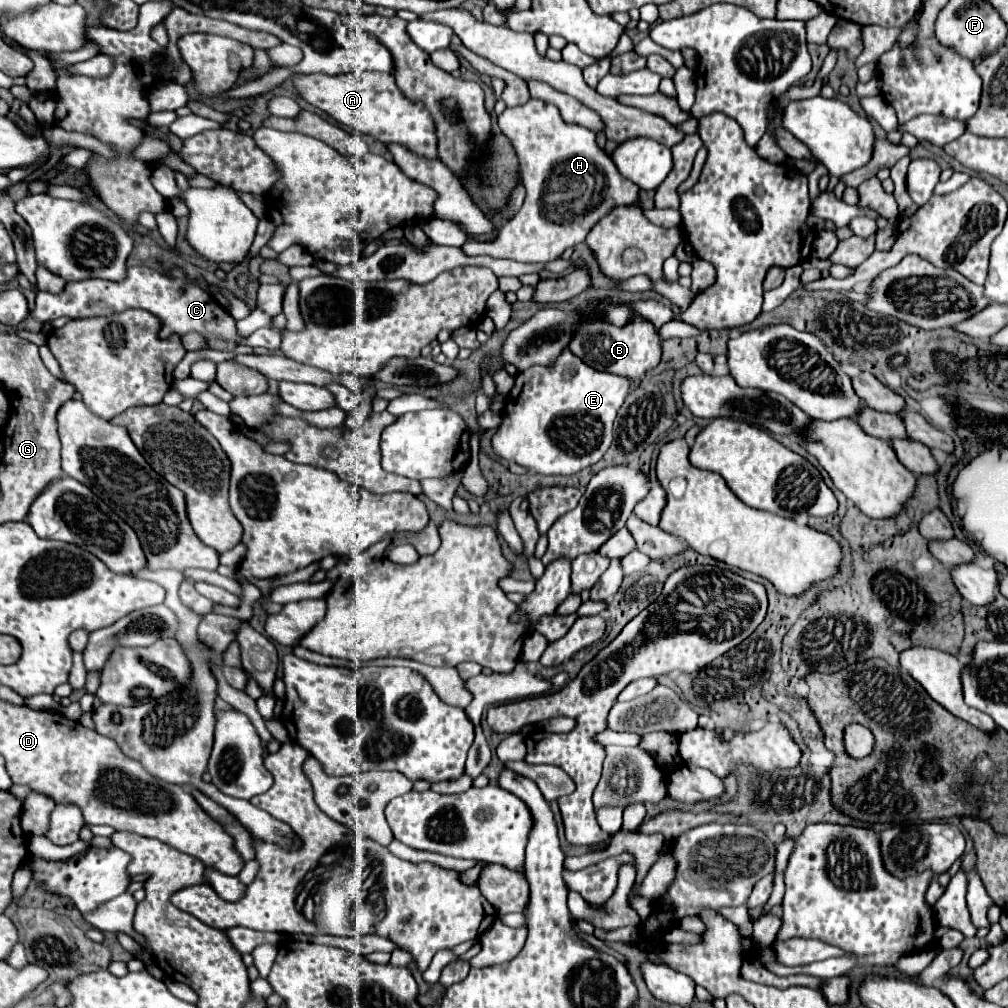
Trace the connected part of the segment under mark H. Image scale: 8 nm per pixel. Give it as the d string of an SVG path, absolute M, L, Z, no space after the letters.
M530 98L526 104L516 108L506 108L498 116L498 126L502 134L512 142L518 166L520 180L526 190L526 198L516 216L500 230L498 238L488 244L466 242L462 250L470 256L488 255L492 258L510 258L518 262L550 262L562 256L566 248L578 246L586 240L586 234L614 208L636 204L640 198L640 188L634 182L628 182L614 166L612 158L596 144L596 134L580 124L568 124L562 120L554 104L544 100Z

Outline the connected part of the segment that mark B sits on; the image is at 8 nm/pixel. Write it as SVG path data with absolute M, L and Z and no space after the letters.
M604 318L580 322L576 326L576 334L572 334L572 342L568 348L588 366L596 370L608 370L612 374L628 376L634 380L634 386L640 382L642 374L654 368L660 362L660 338L656 330L652 330L650 322L636 318L636 322L628 322L628 326L608 326Z

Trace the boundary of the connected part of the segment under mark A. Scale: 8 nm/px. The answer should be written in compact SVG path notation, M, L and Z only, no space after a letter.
M354 72L354 74L338 74L338 76L302 74L294 80L294 84L304 100L324 110L340 124L346 124L362 134L373 136L385 146L404 144L408 146L408 150L414 150L424 158L438 156L436 134L428 110L424 110L422 104L412 104L410 100L406 100L390 74L382 74L382 72Z

